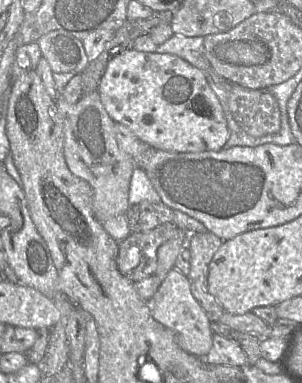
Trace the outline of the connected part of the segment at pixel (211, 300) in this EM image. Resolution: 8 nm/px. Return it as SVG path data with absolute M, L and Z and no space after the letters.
M212 232L193 233L188 236L187 247L191 254L190 272L187 275L193 296L210 317L220 321L225 312L221 303L208 290L209 264L223 240Z

